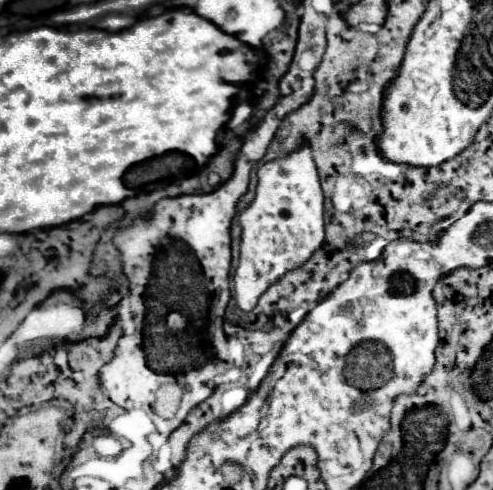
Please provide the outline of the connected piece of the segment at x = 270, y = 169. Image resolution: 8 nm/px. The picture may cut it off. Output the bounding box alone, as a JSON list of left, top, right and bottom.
[233,139,326,311]

